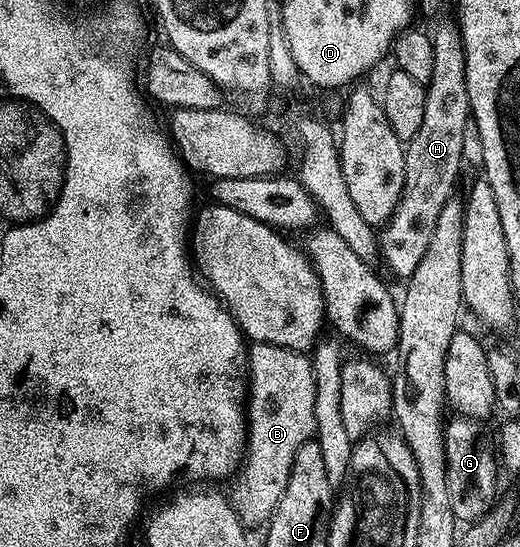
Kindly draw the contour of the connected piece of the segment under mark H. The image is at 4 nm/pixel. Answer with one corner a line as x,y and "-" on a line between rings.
458,22
439,23
431,35
433,45
433,77
425,85
425,117
421,129
406,140
405,181
395,211
378,232
378,258
400,281
411,278
413,269
425,257
429,241
433,241
433,229
437,216
445,209
445,201
456,192
455,181
459,166
465,160
462,153
465,121
471,118
469,89
465,85
465,49

